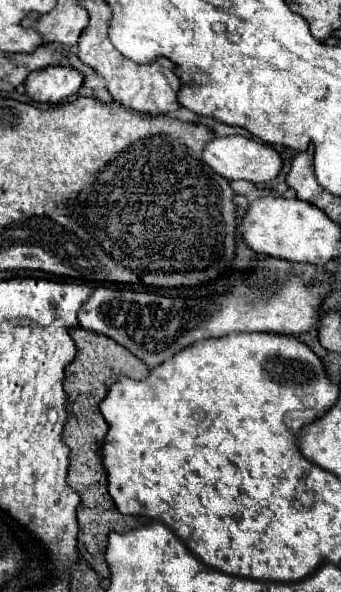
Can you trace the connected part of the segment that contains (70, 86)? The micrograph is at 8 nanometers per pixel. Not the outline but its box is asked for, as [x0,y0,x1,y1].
[25,66,83,104]

